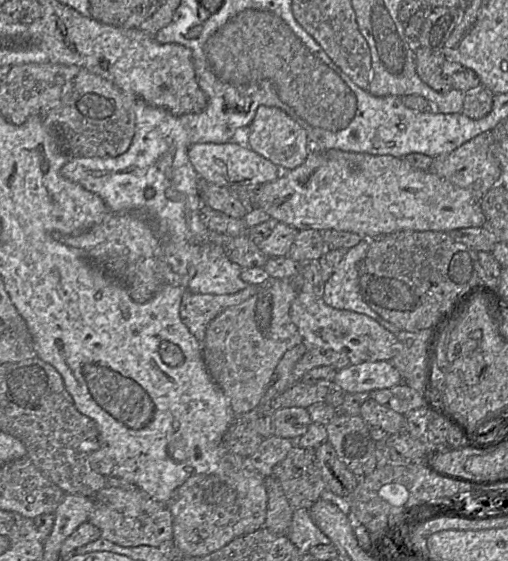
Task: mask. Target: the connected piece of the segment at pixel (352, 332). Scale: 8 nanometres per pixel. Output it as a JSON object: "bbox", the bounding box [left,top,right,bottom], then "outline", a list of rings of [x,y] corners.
{"bbox":[289,261,398,364],"outline":[[[318,261],[303,263],[300,272],[302,288],[290,306],[289,315],[301,334],[303,343],[313,348],[346,352],[350,364],[390,361],[398,353],[397,336],[377,321],[364,314],[330,307],[324,302],[324,283],[321,279]]]}

